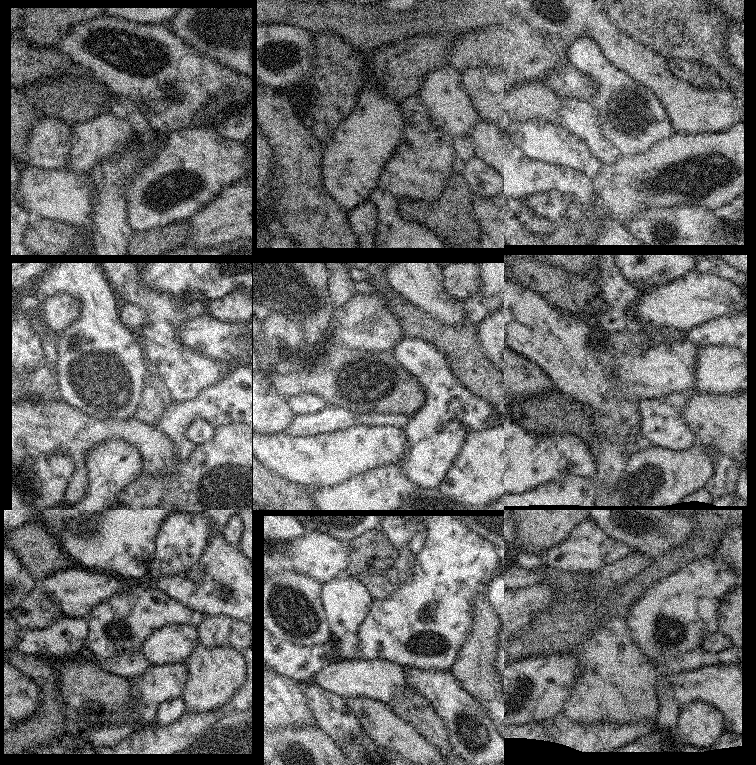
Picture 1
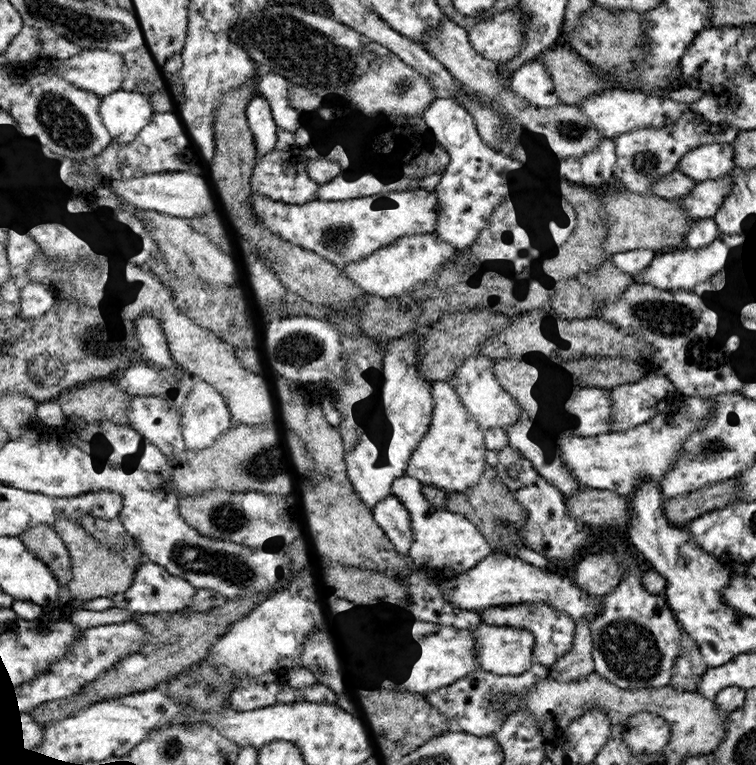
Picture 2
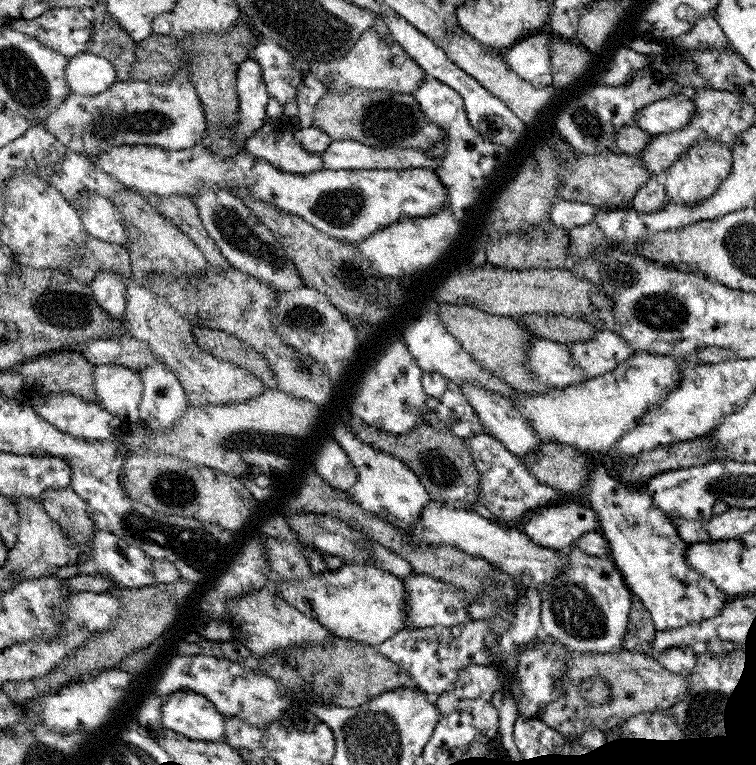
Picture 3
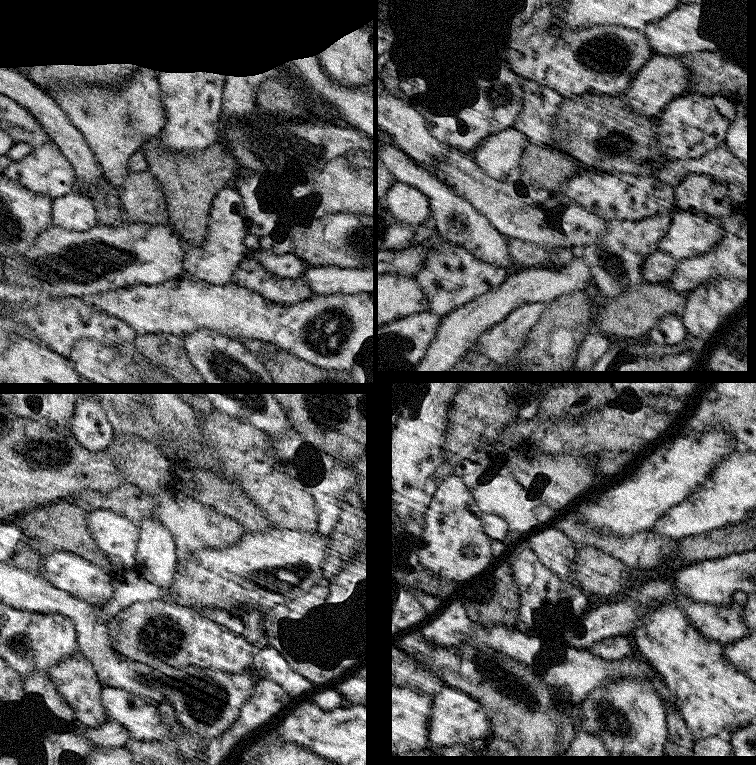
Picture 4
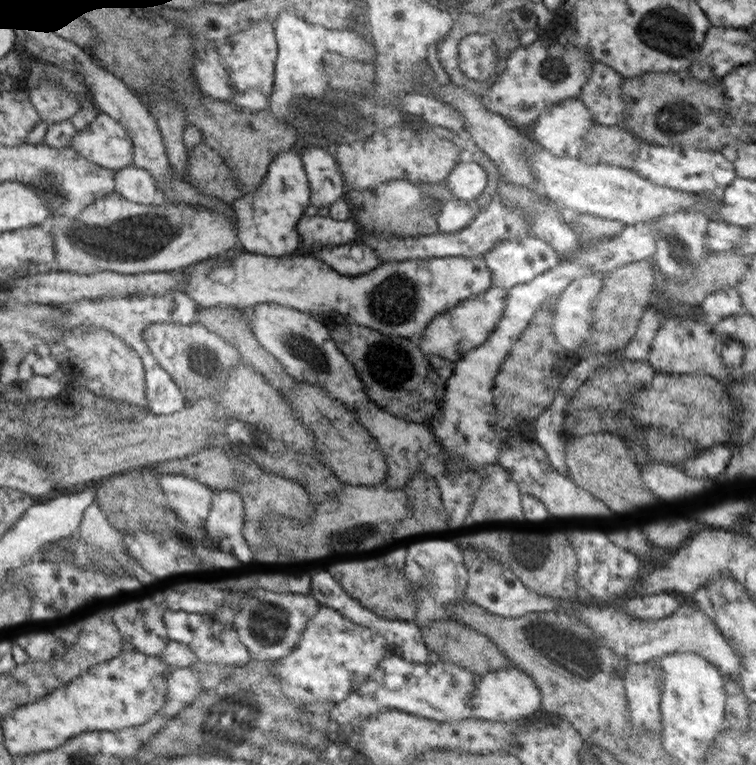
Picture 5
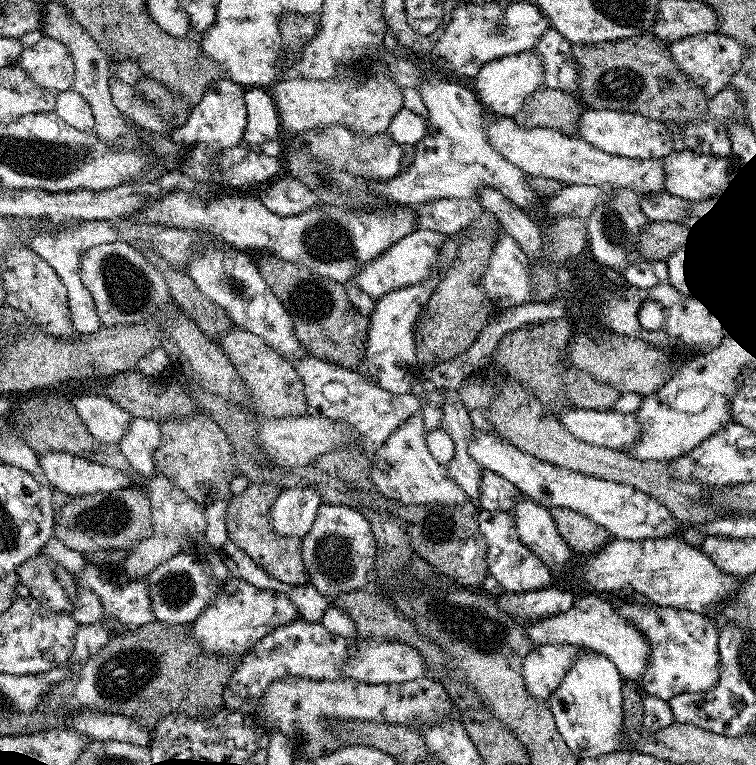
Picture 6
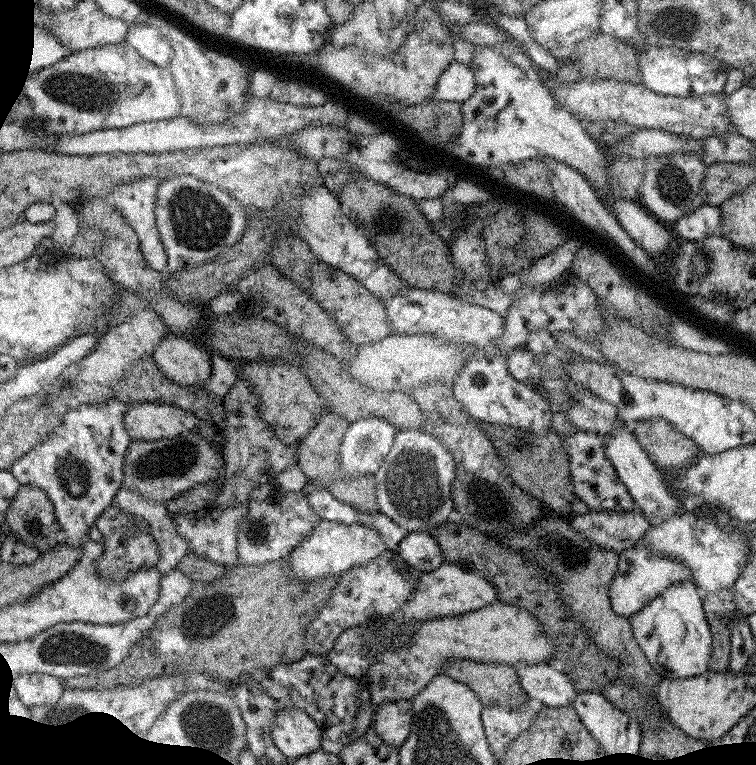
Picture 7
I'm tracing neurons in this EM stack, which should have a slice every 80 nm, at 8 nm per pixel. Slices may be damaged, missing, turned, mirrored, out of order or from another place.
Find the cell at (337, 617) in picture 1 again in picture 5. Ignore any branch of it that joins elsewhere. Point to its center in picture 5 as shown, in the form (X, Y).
(138, 187)

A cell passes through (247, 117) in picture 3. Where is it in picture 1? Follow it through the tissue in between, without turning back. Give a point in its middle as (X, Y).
(502, 593)

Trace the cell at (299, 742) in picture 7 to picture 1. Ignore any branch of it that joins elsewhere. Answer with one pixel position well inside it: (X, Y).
(701, 725)

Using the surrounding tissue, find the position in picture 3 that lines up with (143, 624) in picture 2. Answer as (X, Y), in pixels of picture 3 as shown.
(102, 596)

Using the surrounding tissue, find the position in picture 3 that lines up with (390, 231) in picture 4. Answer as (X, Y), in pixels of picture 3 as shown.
(420, 129)

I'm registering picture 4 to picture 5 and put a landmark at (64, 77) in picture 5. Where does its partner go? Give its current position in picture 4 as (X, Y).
(5, 106)

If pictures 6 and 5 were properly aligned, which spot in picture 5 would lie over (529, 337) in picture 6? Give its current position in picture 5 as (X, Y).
(609, 387)

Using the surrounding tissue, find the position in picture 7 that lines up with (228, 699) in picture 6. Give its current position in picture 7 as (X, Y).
(312, 639)

